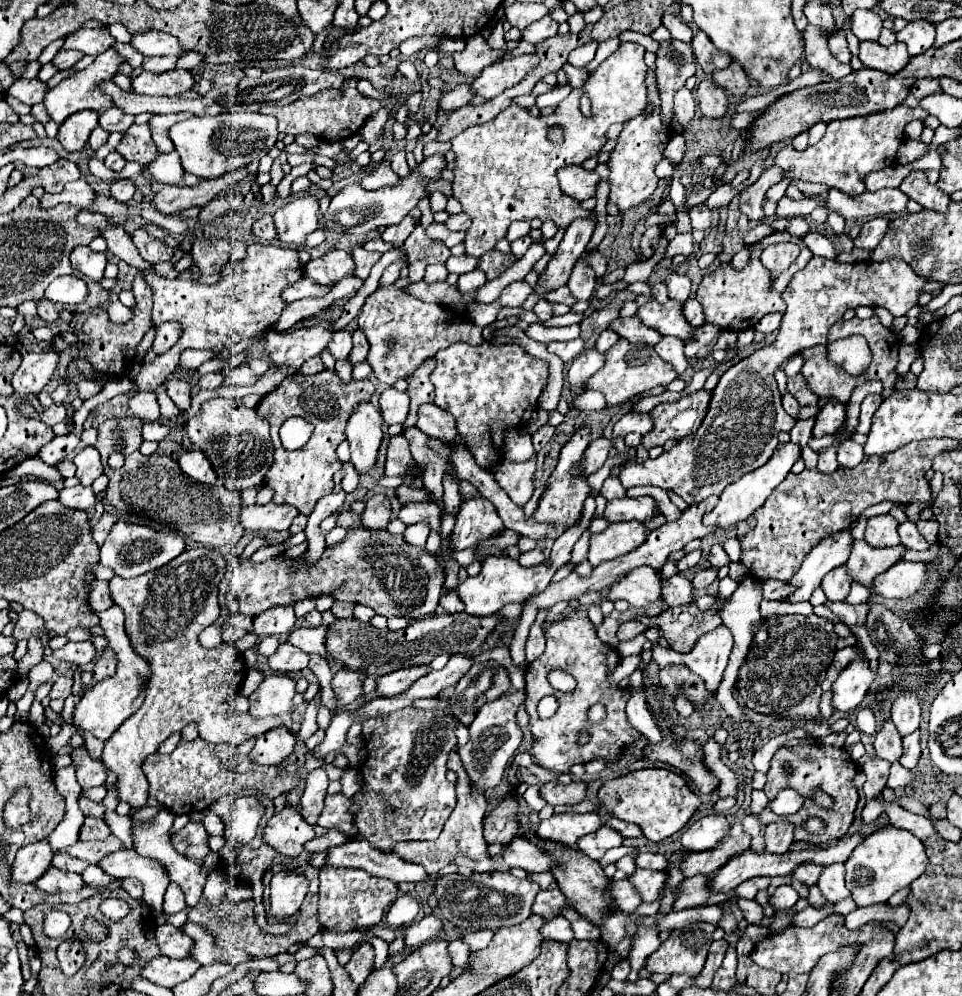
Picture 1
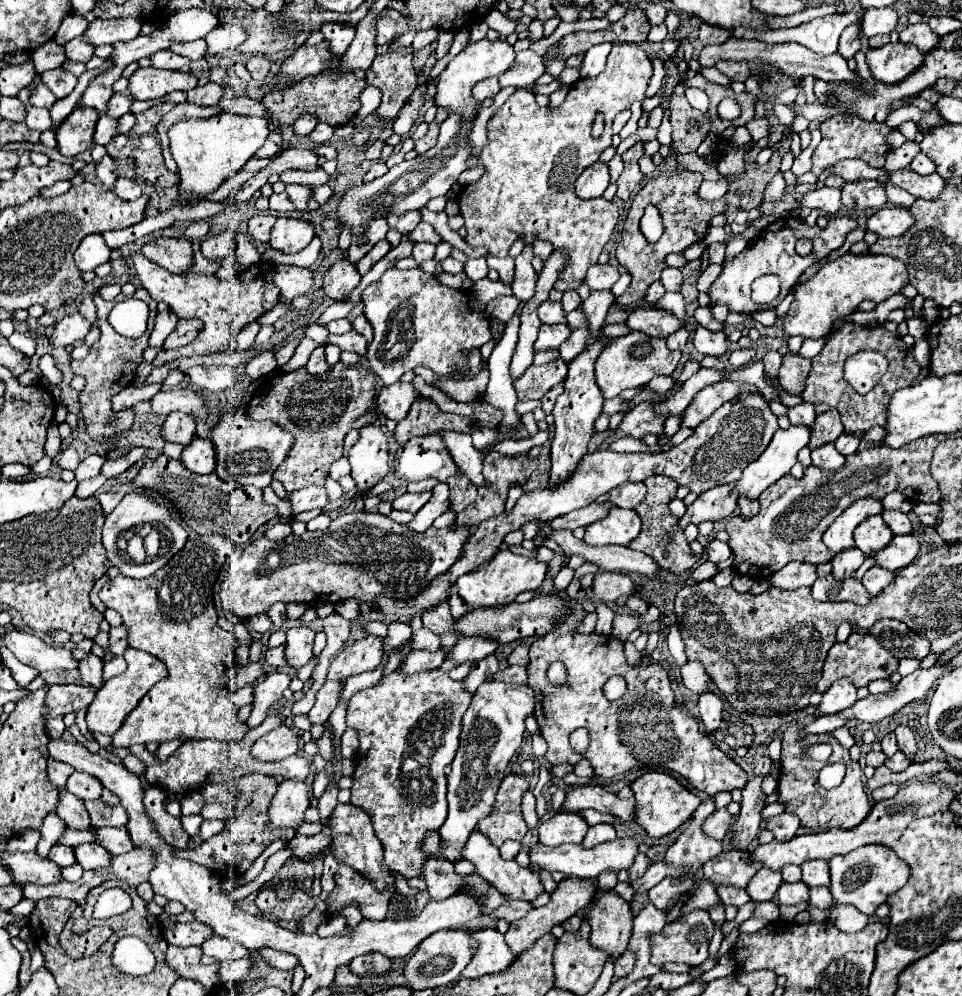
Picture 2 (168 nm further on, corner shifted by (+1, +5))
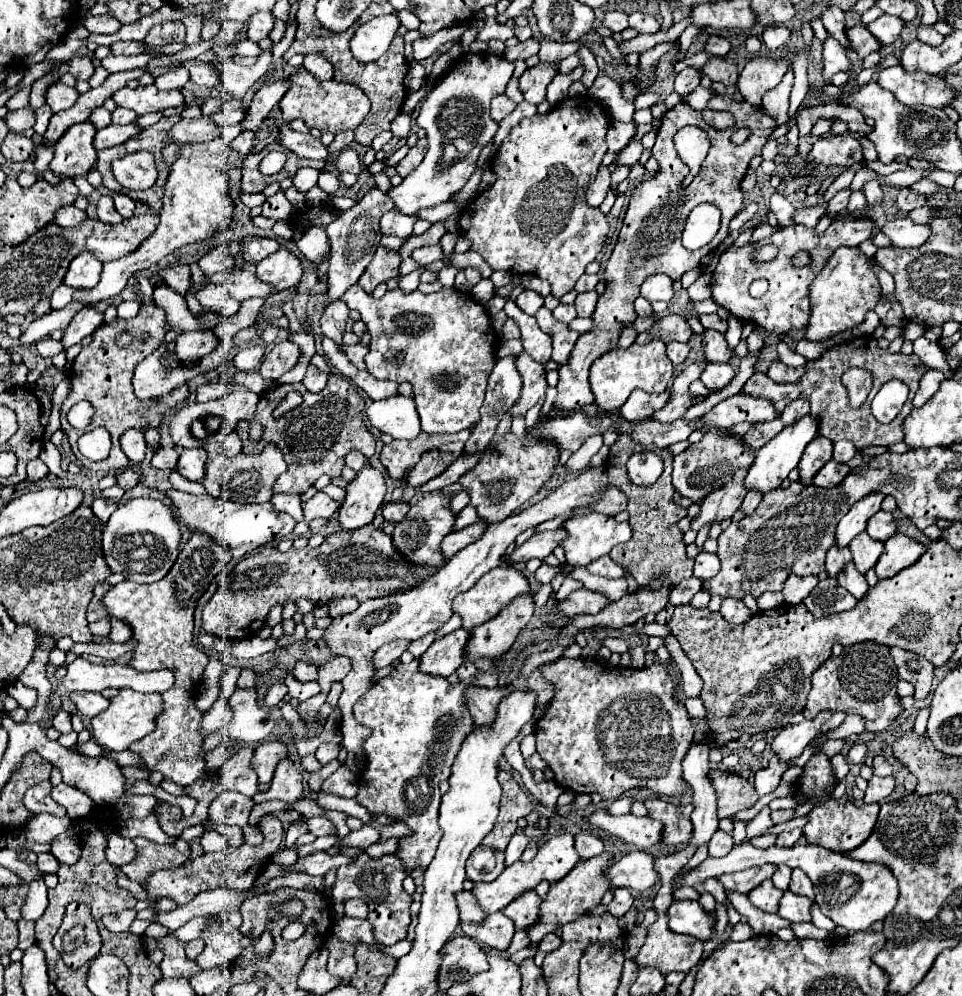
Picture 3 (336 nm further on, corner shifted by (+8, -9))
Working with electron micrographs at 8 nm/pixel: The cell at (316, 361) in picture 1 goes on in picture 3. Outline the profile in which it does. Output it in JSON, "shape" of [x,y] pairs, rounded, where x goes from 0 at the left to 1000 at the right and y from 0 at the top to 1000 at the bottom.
{"shape":[[[322,365],[320,367],[320,373],[318,373],[318,378],[316,378],[316,382],[314,382],[314,386],[322,392],[322,394],[333,394],[337,388],[339,388],[339,376],[337,373],[333,373],[326,365]]]}

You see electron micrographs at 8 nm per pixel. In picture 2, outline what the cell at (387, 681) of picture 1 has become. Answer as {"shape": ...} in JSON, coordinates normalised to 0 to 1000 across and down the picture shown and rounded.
{"shape":[[[429,653],[421,659],[419,669],[415,671],[421,677],[436,677],[442,673],[452,673],[463,665],[463,655],[454,653],[454,655],[446,655],[446,653]]]}

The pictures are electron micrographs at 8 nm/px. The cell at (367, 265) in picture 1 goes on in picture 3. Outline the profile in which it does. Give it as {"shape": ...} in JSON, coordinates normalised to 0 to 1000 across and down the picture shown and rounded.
{"shape":[[[393,249],[387,263],[383,265],[383,269],[378,271],[378,275],[374,277],[372,285],[376,287],[378,293],[387,293],[395,283],[401,283],[407,277],[414,277],[414,267],[416,267],[416,257],[414,253],[401,251],[401,249]]]}

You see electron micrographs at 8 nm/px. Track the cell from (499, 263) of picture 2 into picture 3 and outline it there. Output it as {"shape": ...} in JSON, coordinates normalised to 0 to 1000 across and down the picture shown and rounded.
{"shape":[[[528,301],[528,303],[526,303],[524,313],[538,323],[541,333],[543,333],[545,353],[551,355],[557,363],[568,363],[568,361],[572,361],[572,357],[574,357],[574,355],[572,355],[572,351],[574,351],[574,347],[572,347],[574,339],[559,329],[557,319],[547,317],[547,315],[536,307],[534,301]]]}

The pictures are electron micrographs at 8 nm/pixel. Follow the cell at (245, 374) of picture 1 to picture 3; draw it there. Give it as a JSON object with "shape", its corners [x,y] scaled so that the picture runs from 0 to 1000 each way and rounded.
{"shape":[[[295,341],[291,345],[287,345],[272,361],[270,367],[270,378],[279,380],[279,382],[289,382],[295,373],[299,373],[308,363],[310,363],[312,351],[306,343]]]}

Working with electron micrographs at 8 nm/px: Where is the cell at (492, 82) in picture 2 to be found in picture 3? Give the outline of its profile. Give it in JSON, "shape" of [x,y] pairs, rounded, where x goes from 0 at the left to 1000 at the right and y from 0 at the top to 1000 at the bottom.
{"shape":[[[518,94],[518,96],[514,96],[514,98],[509,100],[509,116],[511,116],[511,120],[516,120],[516,122],[524,120],[534,108],[536,108],[536,104],[534,104],[532,100],[528,100],[526,94]]]}

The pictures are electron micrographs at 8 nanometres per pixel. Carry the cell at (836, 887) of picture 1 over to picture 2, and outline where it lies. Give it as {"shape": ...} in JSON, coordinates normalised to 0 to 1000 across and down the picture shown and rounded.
{"shape":[[[839,863],[833,867],[835,873],[835,886],[845,892],[845,890],[862,890],[862,873],[858,863]]]}

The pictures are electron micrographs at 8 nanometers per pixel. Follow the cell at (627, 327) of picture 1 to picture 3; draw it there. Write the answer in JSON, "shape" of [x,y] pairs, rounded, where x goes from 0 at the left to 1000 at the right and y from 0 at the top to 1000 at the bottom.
{"shape":[[[688,317],[686,321],[680,323],[678,331],[663,335],[661,345],[674,345],[682,339],[686,339],[688,343],[715,343],[719,337],[719,329],[715,327],[715,323],[711,321],[711,317]]]}

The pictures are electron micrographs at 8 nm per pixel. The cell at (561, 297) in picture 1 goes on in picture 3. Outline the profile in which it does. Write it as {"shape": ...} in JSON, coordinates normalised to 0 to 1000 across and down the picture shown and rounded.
{"shape":[[[580,305],[576,311],[576,319],[584,325],[593,325],[599,319],[599,311],[597,307],[588,307],[588,305]]]}

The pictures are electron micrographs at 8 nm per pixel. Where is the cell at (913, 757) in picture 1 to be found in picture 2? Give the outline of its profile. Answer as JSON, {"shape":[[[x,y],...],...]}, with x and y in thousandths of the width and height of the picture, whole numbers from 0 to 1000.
{"shape":[[[930,755],[928,761],[922,761],[922,763],[920,763],[920,769],[922,769],[924,773],[928,773],[928,775],[939,775],[945,767],[947,767],[947,765],[943,763],[943,759],[941,759],[939,755]]]}

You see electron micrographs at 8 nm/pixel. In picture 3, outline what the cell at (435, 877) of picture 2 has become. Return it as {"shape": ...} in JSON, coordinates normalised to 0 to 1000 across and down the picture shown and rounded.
{"shape":[[[486,894],[476,896],[472,902],[474,902],[474,908],[476,908],[476,916],[478,916],[478,926],[480,928],[503,924],[501,914],[497,914],[497,910],[495,910],[495,906],[493,906],[493,902],[491,902],[491,898]]]}

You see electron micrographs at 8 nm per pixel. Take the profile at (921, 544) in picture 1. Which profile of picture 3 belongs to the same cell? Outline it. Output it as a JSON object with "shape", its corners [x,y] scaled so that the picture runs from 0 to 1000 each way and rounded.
{"shape":[[[915,512],[913,516],[909,516],[909,520],[904,520],[904,524],[902,524],[900,534],[909,542],[915,542],[915,544],[921,544],[923,540],[927,540],[931,536],[931,526],[929,526],[927,516],[919,514],[919,512]]]}

